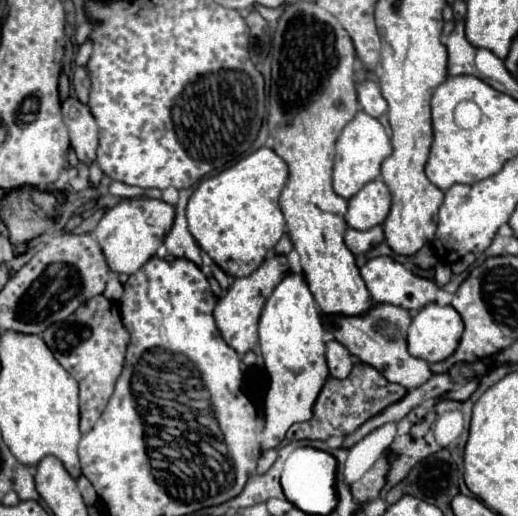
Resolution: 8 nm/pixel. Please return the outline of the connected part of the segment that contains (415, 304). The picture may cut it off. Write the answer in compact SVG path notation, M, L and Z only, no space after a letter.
M379 256L379 258L371 258L363 268L361 268L361 276L367 284L367 290L371 294L371 298L375 302L387 302L387 304L395 304L399 308L405 308L405 310L421 310L423 306L427 306L429 302L435 300L435 292L449 282L451 278L451 268L437 268L437 276L435 276L435 282L433 280L425 280L425 278L419 278L415 274L411 274L409 270L405 270L399 262L395 262L393 258L389 256Z

